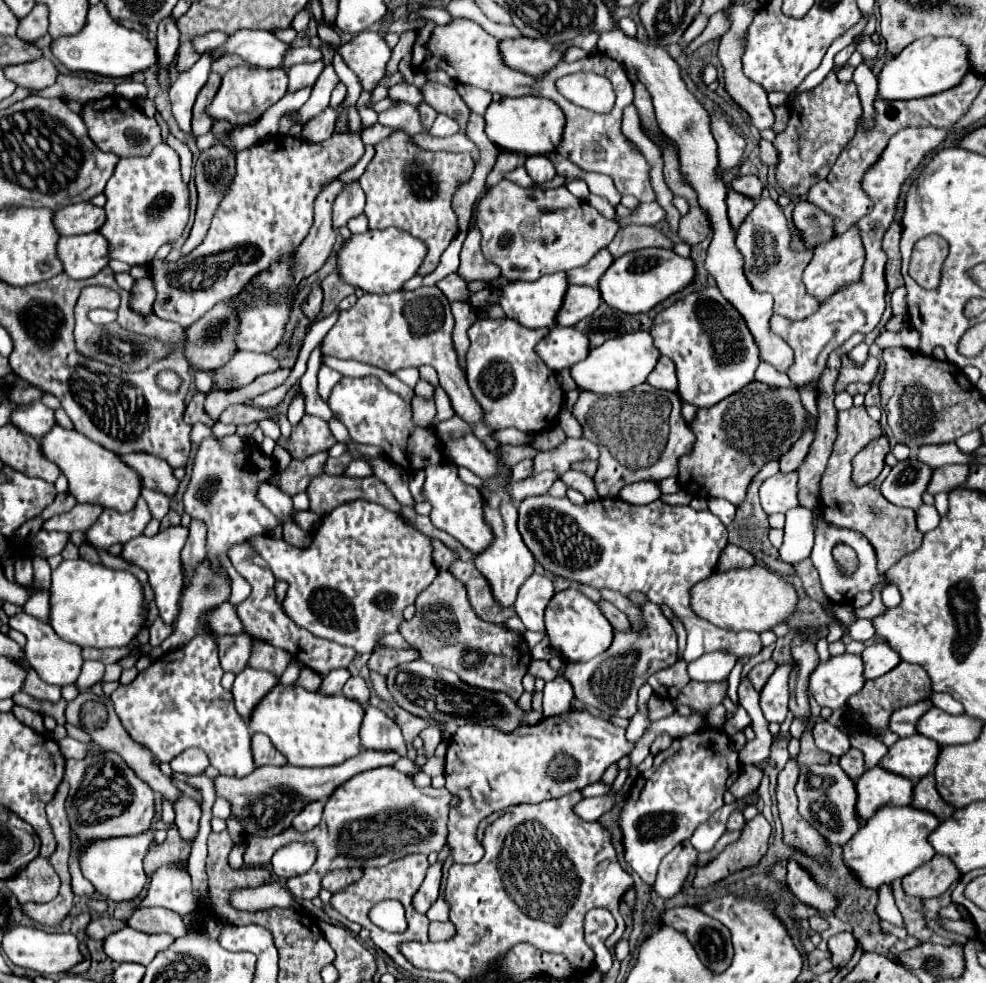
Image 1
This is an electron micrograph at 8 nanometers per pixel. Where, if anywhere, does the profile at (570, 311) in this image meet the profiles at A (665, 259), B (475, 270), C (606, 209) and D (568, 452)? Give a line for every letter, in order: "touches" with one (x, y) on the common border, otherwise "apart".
A: touches (600, 293)
B: apart
C: apart
D: apart

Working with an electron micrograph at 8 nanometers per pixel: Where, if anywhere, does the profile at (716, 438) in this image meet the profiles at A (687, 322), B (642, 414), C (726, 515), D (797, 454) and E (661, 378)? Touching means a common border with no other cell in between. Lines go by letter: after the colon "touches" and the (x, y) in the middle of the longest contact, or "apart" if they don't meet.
A: touches (726, 396)
B: touches (689, 451)
C: touches (724, 499)
D: touches (798, 439)
E: apart

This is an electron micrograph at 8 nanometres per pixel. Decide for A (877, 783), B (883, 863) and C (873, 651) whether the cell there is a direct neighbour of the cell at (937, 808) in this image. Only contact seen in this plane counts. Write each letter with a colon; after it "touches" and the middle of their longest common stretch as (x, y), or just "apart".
A: touches (913, 793)
B: touches (926, 811)
C: apart

